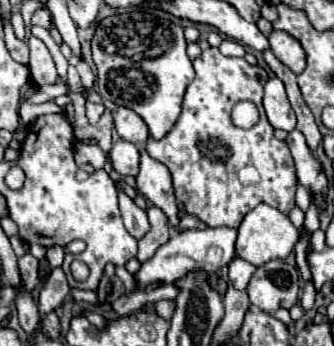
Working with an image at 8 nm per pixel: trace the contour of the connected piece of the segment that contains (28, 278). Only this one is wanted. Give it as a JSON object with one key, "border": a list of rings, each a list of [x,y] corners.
{"border":[[[25,253],[23,257],[19,257],[19,271],[21,271],[21,277],[23,277],[23,283],[29,291],[33,291],[33,287],[37,285],[39,281],[39,261]]]}

